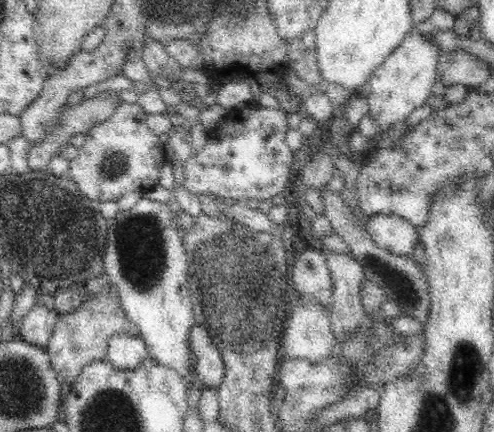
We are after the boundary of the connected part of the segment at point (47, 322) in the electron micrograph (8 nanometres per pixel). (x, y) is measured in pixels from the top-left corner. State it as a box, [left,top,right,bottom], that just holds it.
[16,303,59,348]

